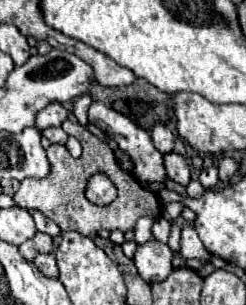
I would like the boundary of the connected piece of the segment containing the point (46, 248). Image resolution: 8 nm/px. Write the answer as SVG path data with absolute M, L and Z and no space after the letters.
M36 232L34 236L34 246L40 254L50 254L52 252L52 238L44 232Z

